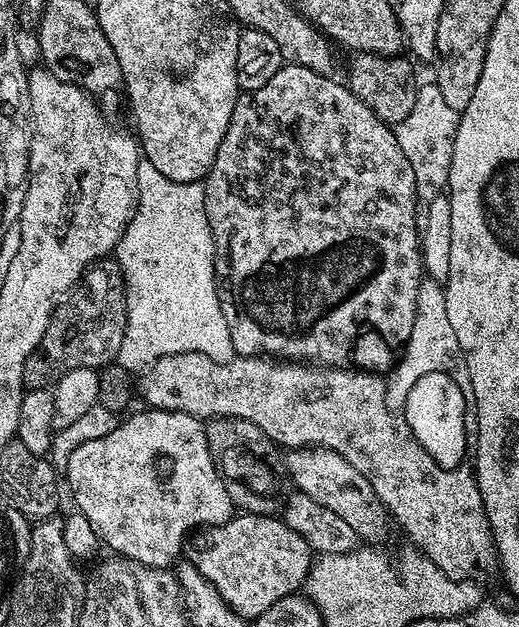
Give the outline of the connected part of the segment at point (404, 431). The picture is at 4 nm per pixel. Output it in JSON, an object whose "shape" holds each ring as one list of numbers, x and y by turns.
{"shape":[[178,353,177,355,165,355,161,359,157,359,151,365,147,366,145,372,140,377,137,381,137,393,139,397,141,395,148,401,146,404,150,408,168,409,174,413,184,413,190,417,198,417,200,419,240,417,257,427,261,427,261,431,265,431,265,435,269,435,269,439,284,450,290,451,293,449,310,449,314,447,335,451,337,455,341,455,341,459,353,463,353,467,357,467,357,471,361,471,363,478,373,487,373,491,377,495,379,502,387,508,387,512,393,518,394,524,399,524,407,532,407,537,411,540,410,544,418,549,423,556,428,557,437,567,441,567,441,571,445,571,445,575,449,575,454,581,466,581,474,578,476,576,474,573,479,568,487,569,490,565,493,565,495,537,491,534,489,519,485,511,485,503,481,499,481,491,479,490,479,484,477,483,474,472,463,463,455,469,446,469,434,461,433,455,429,455,428,451,425,451,425,447,414,437,413,431,410,430,406,423,405,417,389,407,389,403,387,402,387,383,380,374,374,371,360,371,354,367,292,363,290,361,272,359,264,356,241,357,236,355,232,361,217,363,213,359,209,359,209,355]]}

